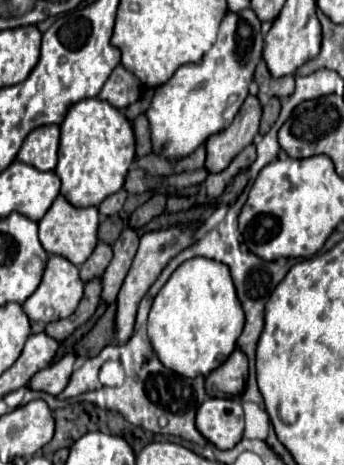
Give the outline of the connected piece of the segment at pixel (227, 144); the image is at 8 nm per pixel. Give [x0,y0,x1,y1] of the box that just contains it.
[206,95,262,173]

